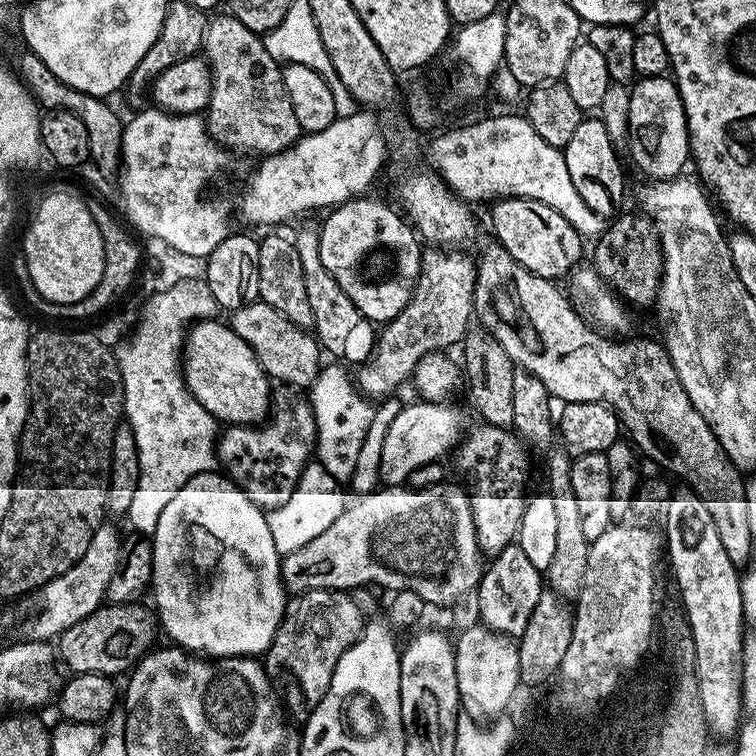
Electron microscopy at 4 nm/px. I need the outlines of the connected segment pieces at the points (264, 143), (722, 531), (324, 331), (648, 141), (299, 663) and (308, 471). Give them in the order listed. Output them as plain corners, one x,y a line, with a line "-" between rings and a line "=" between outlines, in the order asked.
231,14
223,15
213,15
209,19
202,45
203,59
208,61
212,69
212,93
206,109
206,127
213,140
229,153
253,152
256,158
273,156
276,152
292,147
302,135
298,118
294,118
294,106
290,106
290,94
286,94
284,73
257,33
242,26
242,22
238,22
238,18
=
489,242
481,250
480,256
478,255
476,265
475,319
484,323
481,325
504,347
517,369
534,374
534,378
538,378
538,382
546,386
549,397
556,399
557,396
564,404
598,402
613,408
623,431
632,435
631,443
643,455
645,452
654,463
669,468
676,476
681,476
688,483
685,485
691,491
697,492
702,502
706,502
706,510
710,510
710,518
714,518
718,539
726,549
730,562
737,566
747,565
753,559
754,542
750,538
750,510
746,510
748,494
745,477
740,477
743,476
741,469
728,461
710,426
706,426
702,414
694,410
663,343
613,338
596,332
572,309
567,295
561,289
559,292
556,287
553,281
526,270
526,266
510,258
503,246
=
315,227
302,229
294,236
294,243
298,258
302,260
302,278
306,278
306,298
310,301
312,328
321,349
327,355
329,352
332,358
345,356
349,361
344,360
352,366
365,363
376,346
378,332
373,321
360,313
358,306
354,306
352,299
340,289
338,282
334,282
334,274
330,274
330,270
322,266
320,234
=
663,75
637,79
631,94
626,145
633,166
652,182
677,179
683,173
680,171
684,163
687,165
690,160
688,123
680,91
667,75
=
340,590
301,592
285,603
284,617
272,644
263,653
262,663
269,677
277,678
288,671
296,679
296,684
284,688
282,704
289,717
306,718
318,706
330,686
338,658
360,637
365,623
365,613
360,612
351,595
=
310,462
300,475
296,493
282,507
269,509
265,516
270,534
273,535
275,549
283,556
301,549
312,539
318,538
340,513
344,512
346,499
338,481
317,462

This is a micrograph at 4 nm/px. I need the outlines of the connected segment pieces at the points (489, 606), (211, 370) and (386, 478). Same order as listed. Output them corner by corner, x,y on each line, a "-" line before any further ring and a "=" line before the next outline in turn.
515,542
507,544
497,556
491,557
489,564
492,565
483,569
480,583
474,592
476,604
480,607
480,616
484,619
481,620
483,627
504,636
518,638
522,630
526,630
526,622
530,622
534,606
538,606
542,591
542,573
526,559
522,546
=
198,320
187,329
182,353
184,384
215,420
228,426
259,426
269,419
274,399
270,377
262,370
254,350
238,338
231,323
219,324
217,320
=
416,400
416,403
405,405
400,414
396,416
394,422
388,428
386,438
382,448
382,456
379,464
379,481
387,487
399,487
403,485
410,474
418,468
442,457
446,451
448,453
459,443
464,425
462,426
462,414
448,402
428,402

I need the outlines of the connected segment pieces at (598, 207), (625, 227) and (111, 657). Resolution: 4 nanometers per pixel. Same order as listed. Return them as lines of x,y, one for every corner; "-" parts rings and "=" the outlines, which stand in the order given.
584,118
562,150
566,158
566,170
570,170
570,179
574,182
574,190
578,190
582,202
586,202
594,214
605,218
617,215
616,207
624,196
624,168
612,148
615,148
614,142
606,134
606,126
602,121
598,118
=
643,214
635,215
617,215
600,233
595,241
596,249
590,257
592,267
604,279
605,284
633,309
644,308
647,304
649,307
655,301
656,292
660,288
662,267
660,241
656,238
652,221
=
105,603
95,608
89,616
82,618
82,622
74,622
70,630
66,630
58,637
58,656
61,661
68,663
68,672
75,674
85,672
86,674
102,674
113,678
119,677
119,672
127,673
153,647
152,639
158,636
158,624
153,613
144,609
143,603
135,604
109,604

